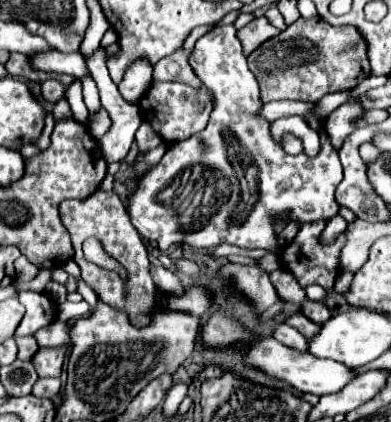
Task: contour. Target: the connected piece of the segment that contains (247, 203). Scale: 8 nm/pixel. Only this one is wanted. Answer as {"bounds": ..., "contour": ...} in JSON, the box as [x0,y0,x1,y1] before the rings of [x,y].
{"bounds":[128,24,342,250],"contour":[[[230,24],[230,26],[216,26],[212,32],[204,34],[196,46],[194,46],[194,52],[190,56],[190,64],[194,68],[194,72],[198,74],[198,78],[202,80],[202,84],[206,84],[212,94],[214,94],[214,110],[212,110],[212,116],[210,116],[210,122],[208,126],[186,138],[184,142],[178,142],[178,144],[170,144],[166,154],[162,156],[162,160],[154,166],[154,168],[148,168],[144,172],[144,176],[138,176],[136,180],[136,190],[128,196],[128,214],[130,214],[130,222],[132,226],[138,230],[138,234],[146,240],[156,240],[158,244],[188,244],[192,248],[216,248],[220,244],[234,244],[234,246],[240,246],[240,248],[266,248],[266,250],[276,250],[278,244],[276,244],[276,228],[274,224],[278,224],[280,220],[286,220],[286,222],[298,222],[298,226],[302,224],[312,224],[314,220],[330,220],[332,216],[338,214],[338,202],[334,200],[334,190],[338,186],[338,182],[342,180],[342,164],[338,160],[338,150],[330,144],[330,138],[326,136],[326,132],[320,132],[320,152],[318,156],[306,156],[304,152],[298,154],[298,156],[290,156],[286,154],[276,142],[274,138],[270,136],[270,122],[266,118],[260,116],[260,110],[262,110],[262,100],[260,100],[260,88],[258,88],[258,82],[254,78],[254,74],[250,72],[248,64],[246,64],[246,58],[242,56],[242,46],[240,46],[240,40],[236,38],[236,28]]]}

